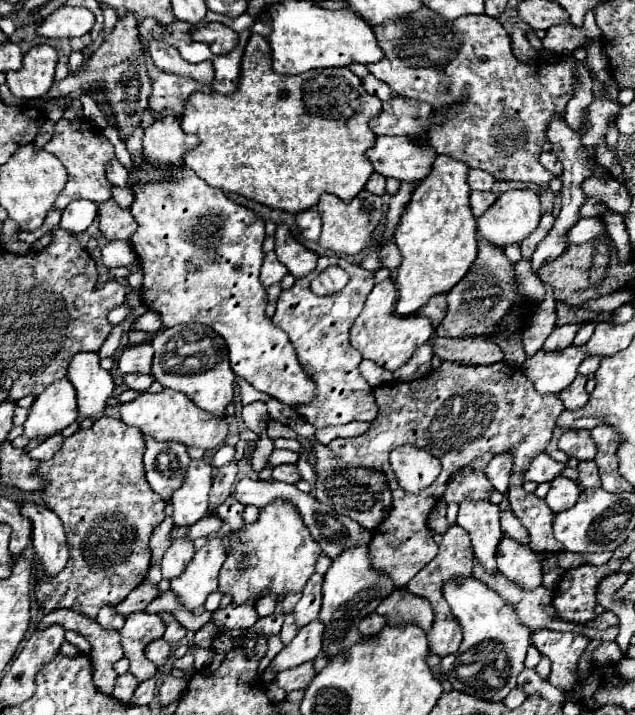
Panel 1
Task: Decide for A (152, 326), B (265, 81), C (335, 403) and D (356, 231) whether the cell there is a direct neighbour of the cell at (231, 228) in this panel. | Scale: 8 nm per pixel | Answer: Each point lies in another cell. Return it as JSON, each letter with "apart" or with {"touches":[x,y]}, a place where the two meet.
{"A":{"touches":[158,314]},"B":{"touches":[204,180]},"C":{"touches":[298,362]},"D":"apart"}

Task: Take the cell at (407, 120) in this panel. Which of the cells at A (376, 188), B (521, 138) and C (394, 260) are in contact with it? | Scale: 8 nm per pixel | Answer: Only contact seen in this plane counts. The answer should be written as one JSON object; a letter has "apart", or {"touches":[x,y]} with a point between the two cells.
{"A":"apart","B":{"touches":[401,94]},"C":"apart"}

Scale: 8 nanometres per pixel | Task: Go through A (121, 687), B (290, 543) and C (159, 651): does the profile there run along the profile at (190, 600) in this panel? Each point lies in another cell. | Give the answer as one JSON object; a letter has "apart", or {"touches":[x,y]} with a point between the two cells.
{"A":"apart","B":{"touches":[223,562]},"C":"apart"}

